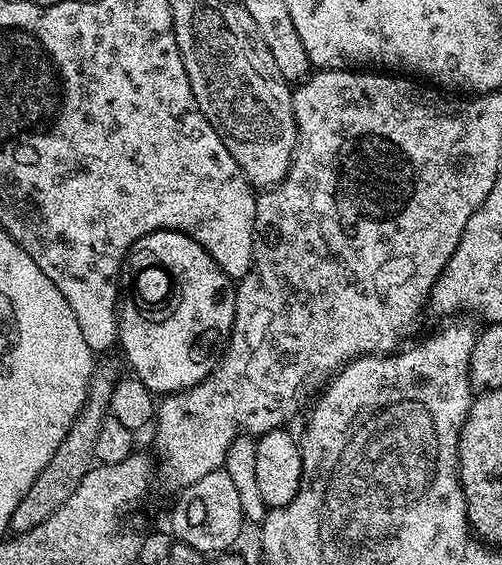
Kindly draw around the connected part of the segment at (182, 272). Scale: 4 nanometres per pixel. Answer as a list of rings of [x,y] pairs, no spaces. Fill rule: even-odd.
[[[158,230],[133,243],[131,251],[127,254],[127,261],[123,263],[121,278],[121,301],[118,308],[119,341],[117,346],[120,351],[123,349],[123,354],[127,357],[128,364],[131,365],[130,373],[139,378],[141,384],[145,384],[145,388],[149,388],[151,393],[156,396],[179,394],[182,390],[193,388],[201,380],[205,380],[205,376],[209,376],[211,371],[219,365],[219,359],[223,357],[227,342],[231,338],[233,316],[235,315],[235,286],[232,279],[228,278],[226,272],[215,263],[213,256],[209,256],[209,252],[205,252],[205,248],[201,248],[201,244],[197,244],[197,240],[193,240],[189,235],[176,230]]]

